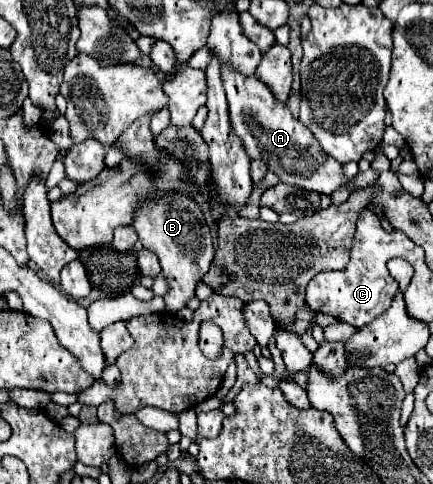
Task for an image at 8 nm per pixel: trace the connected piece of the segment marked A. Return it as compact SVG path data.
M223 64L223 86L229 102L231 126L243 140L251 160L263 160L267 168L281 178L281 182L319 194L331 194L349 182L343 176L341 164L323 152L319 142L315 142L311 130L293 118L289 108L275 100L271 90L261 80L257 80L255 74L243 76L235 66Z

